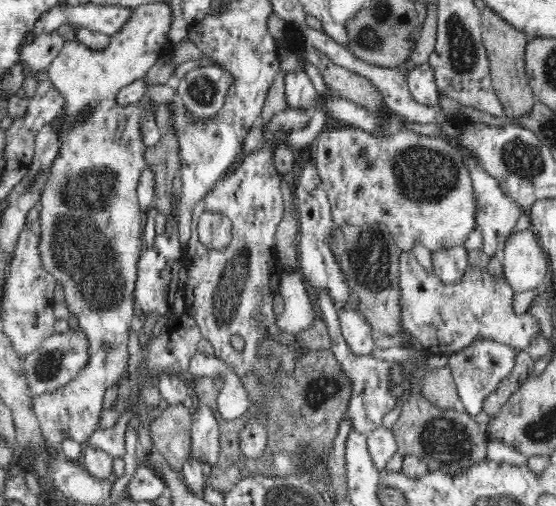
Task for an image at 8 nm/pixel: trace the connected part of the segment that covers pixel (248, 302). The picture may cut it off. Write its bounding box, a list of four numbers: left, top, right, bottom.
[185,131,310,377]

